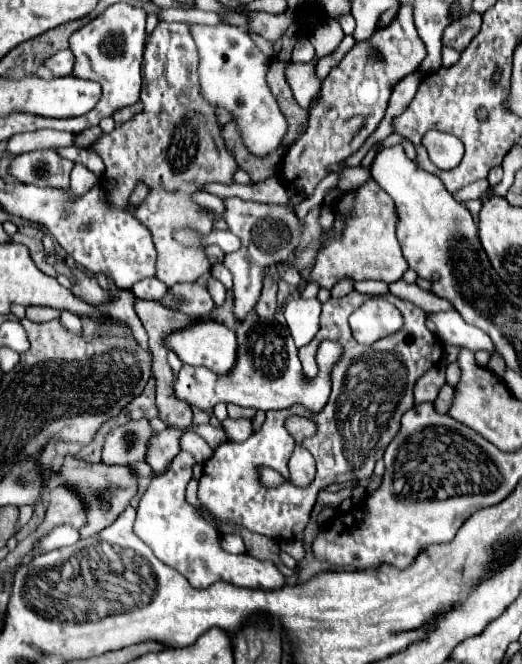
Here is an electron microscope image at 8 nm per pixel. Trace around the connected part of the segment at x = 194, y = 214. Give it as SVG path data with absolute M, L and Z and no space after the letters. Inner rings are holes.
M157 24L143 54L141 74L141 102L145 106L143 112L127 124L115 128L111 134L101 134L91 150L95 150L105 162L105 172L99 184L107 190L109 202L113 202L115 208L129 208L129 196L137 182L145 182L145 186L149 188L143 204L133 208L131 214L143 226L147 226L153 236L153 244L157 250L155 278L165 282L167 286L173 286L177 282L193 282L193 278L199 278L201 274L205 274L205 270L211 268L205 250L185 250L185 246L177 246L177 242L173 242L173 230L177 226L197 226L197 230L201 230L203 234L213 228L215 216L201 212L201 206L191 200L191 194L211 182L231 184L237 162L233 162L233 158L229 158L229 152L225 150L221 128L217 126L215 142L213 132L207 126L207 120L215 120L215 108L211 108L199 94L197 48L187 24ZM183 132L185 156L181 158L177 156L177 136L183 136Z

